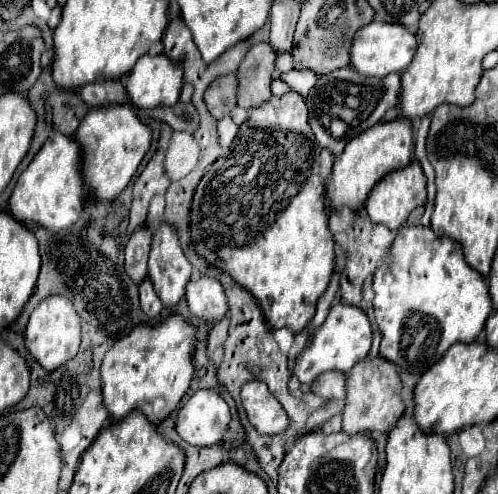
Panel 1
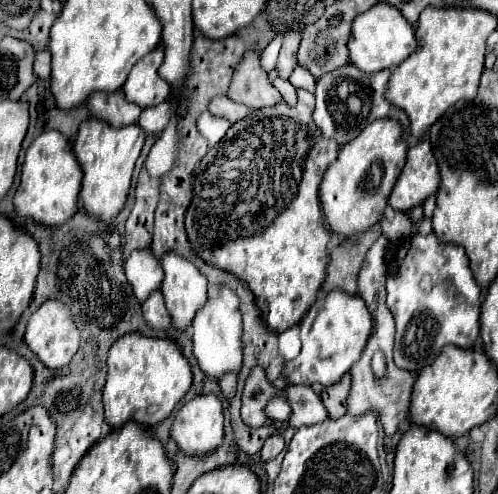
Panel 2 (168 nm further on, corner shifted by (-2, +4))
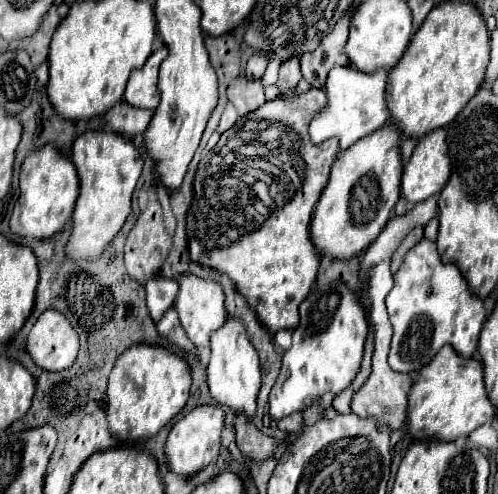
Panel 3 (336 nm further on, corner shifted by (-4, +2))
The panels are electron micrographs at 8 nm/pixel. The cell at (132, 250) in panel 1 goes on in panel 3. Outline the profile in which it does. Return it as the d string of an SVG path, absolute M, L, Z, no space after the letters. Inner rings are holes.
M156 275L150 281L146 281L144 287L146 287L146 301L148 301L150 317L156 323L174 305L176 295L178 295L178 281Z

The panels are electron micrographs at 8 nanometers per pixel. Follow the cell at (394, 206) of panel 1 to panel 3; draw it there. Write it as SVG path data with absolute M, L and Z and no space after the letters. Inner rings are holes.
M434 129L416 145L410 161L404 165L402 193L408 201L420 203L436 195L452 171L446 143L446 129Z

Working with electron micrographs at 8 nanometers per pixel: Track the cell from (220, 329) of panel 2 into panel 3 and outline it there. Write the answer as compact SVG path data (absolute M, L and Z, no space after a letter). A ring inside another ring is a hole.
M228 317L226 319L226 327L220 327L218 331L214 331L214 335L210 337L210 361L208 361L208 387L212 397L230 407L234 413L244 413L248 417L248 421L254 419L256 415L256 399L258 399L258 391L260 391L260 363L258 363L258 353L252 347L252 343L246 337L246 329L242 327L242 323L238 323L238 319Z

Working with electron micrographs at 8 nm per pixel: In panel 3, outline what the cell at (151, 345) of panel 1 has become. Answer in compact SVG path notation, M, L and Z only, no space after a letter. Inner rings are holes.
M134 345L126 349L108 379L108 425L110 433L122 443L136 443L154 437L170 419L174 419L188 401L190 393L188 363L154 345Z

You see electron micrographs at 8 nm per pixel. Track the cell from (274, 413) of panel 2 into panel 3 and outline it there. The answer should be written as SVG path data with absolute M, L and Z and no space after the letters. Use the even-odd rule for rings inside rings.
M342 281L314 287L300 305L300 325L292 331L292 347L283 355L278 383L273 386L276 395L271 389L270 417L278 421L290 413L302 411L312 399L318 399L324 393L340 393L350 387L362 365L366 337L368 321L364 307ZM326 309L334 309L334 313L328 317Z

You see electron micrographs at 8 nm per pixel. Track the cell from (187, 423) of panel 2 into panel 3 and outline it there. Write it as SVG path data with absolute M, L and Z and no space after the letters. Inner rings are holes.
M210 405L196 407L194 411L184 415L180 421L176 421L166 439L166 447L164 447L170 469L186 477L202 471L210 461L218 457L222 427L224 427L224 411L220 407L210 407Z

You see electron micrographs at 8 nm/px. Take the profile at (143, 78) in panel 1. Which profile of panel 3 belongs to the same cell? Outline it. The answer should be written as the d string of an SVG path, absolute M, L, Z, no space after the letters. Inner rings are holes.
M160 47L148 57L142 69L132 71L126 85L126 93L124 93L126 103L130 103L132 107L142 107L142 109L158 107L160 103L158 69L160 69L160 63L166 59L166 55L168 55L168 49Z

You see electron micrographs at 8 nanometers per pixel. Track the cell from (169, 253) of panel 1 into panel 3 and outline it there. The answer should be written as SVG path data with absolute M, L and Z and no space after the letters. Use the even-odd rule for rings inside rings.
M182 275L180 277L180 293L176 299L176 311L180 315L180 323L186 329L188 339L196 347L210 347L210 333L220 329L226 321L226 307L224 307L224 291L222 285L216 281L206 281L196 275Z

